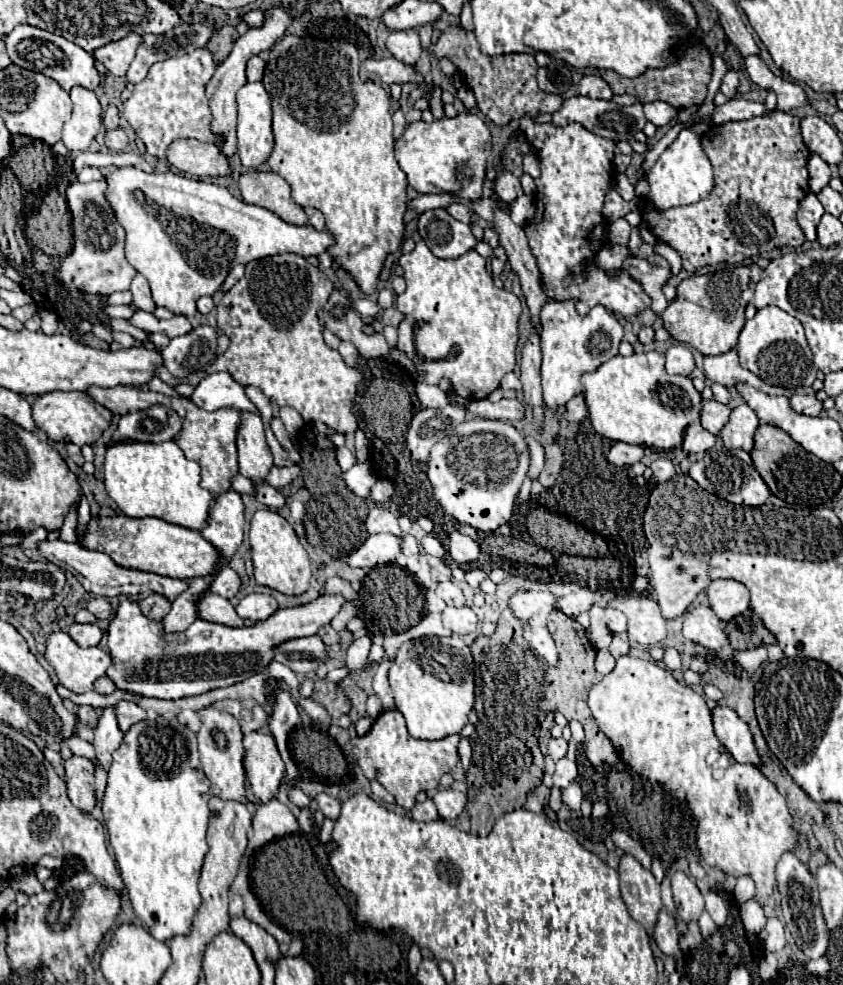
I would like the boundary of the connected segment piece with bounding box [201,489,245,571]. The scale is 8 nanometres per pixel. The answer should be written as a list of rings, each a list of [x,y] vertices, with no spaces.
[[[233,489],[215,497],[209,525],[201,531],[201,535],[209,543],[213,543],[221,553],[221,563],[217,571],[229,563],[237,547],[243,543],[243,525],[245,525],[243,511],[245,511],[243,499]]]

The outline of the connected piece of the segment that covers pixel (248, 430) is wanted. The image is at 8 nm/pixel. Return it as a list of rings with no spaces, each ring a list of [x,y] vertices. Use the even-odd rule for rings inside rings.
[[[249,411],[241,413],[237,451],[239,451],[239,473],[243,477],[263,481],[269,475],[273,467],[273,455],[265,441],[265,429],[259,415],[253,415]]]

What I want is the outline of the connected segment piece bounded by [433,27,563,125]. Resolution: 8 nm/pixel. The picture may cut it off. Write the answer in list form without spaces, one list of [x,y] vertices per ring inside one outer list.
[[[449,27],[447,31],[443,31],[437,45],[433,47],[433,53],[437,59],[449,57],[453,61],[453,65],[461,71],[465,85],[473,89],[479,109],[495,125],[505,125],[511,119],[521,119],[525,115],[537,117],[539,113],[555,113],[563,105],[563,99],[559,95],[545,95],[537,87],[535,75],[539,67],[533,55],[481,55],[473,31],[465,31],[461,27]]]

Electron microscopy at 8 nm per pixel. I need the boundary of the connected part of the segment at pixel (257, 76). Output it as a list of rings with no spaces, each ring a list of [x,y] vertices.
[[[253,57],[247,63],[247,81],[261,81],[265,69],[265,61],[261,57]]]

